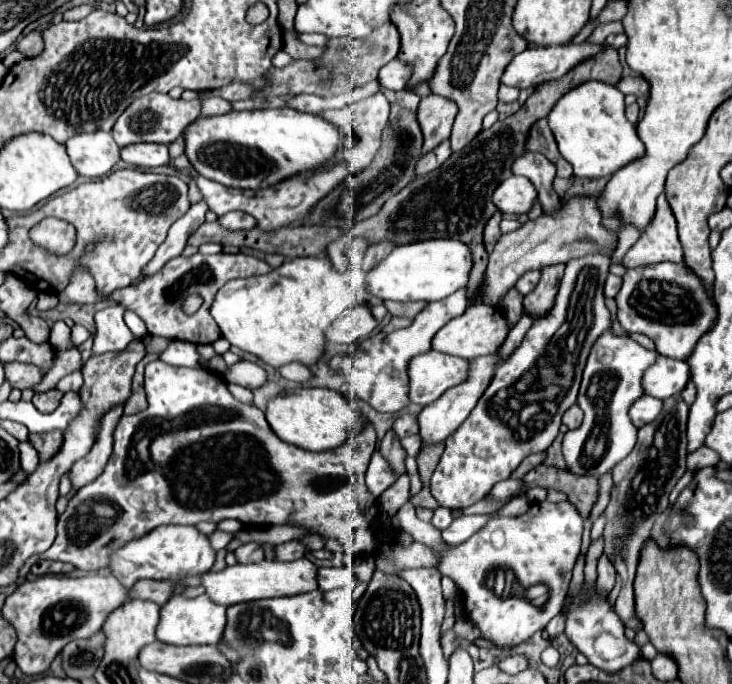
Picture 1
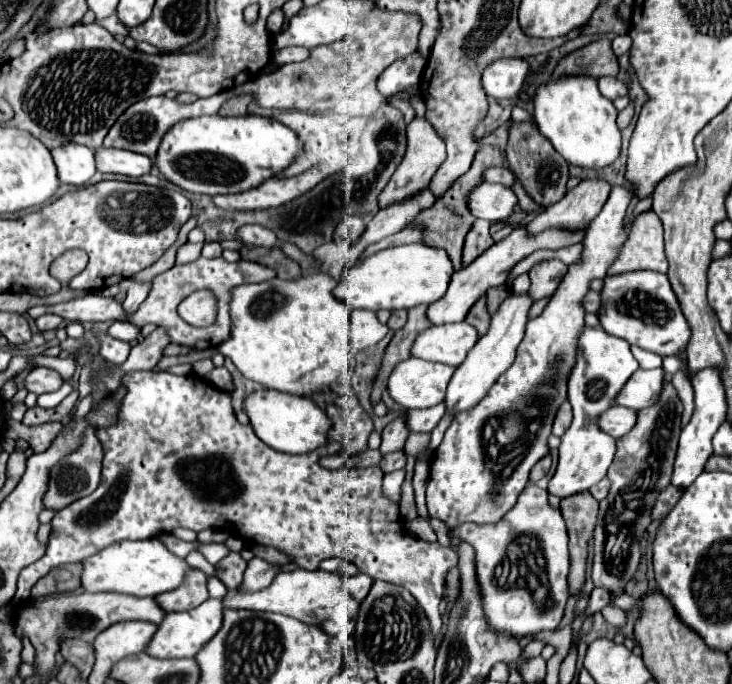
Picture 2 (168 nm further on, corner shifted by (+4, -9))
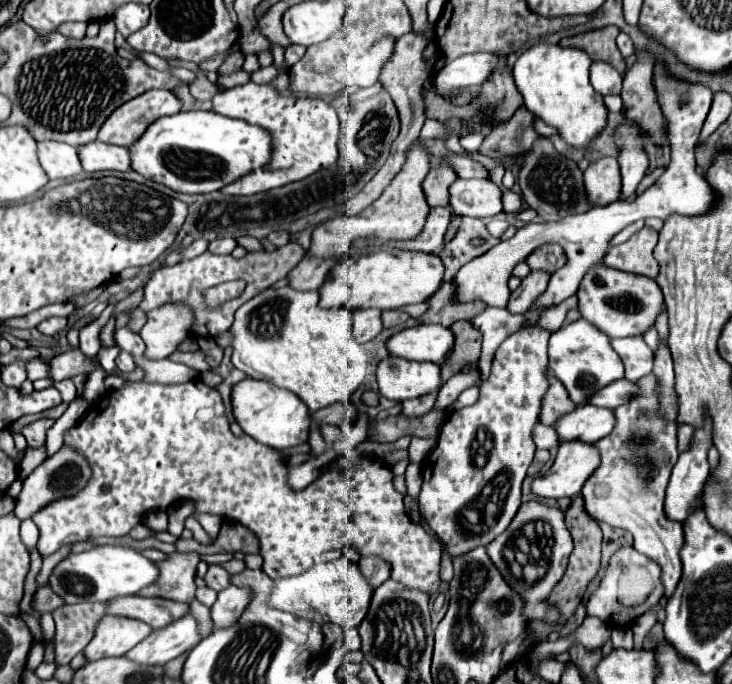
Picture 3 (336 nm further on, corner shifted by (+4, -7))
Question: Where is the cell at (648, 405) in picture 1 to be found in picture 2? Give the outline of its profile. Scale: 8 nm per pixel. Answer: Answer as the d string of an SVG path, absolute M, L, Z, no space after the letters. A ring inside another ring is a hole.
M613 405L611 409L607 409L605 413L599 415L599 429L615 439L623 437L625 433L629 433L629 429L633 429L637 421L637 413L633 409L627 409L627 407L617 407Z

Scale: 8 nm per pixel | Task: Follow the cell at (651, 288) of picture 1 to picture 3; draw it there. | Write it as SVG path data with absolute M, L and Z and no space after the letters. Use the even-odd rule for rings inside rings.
M595 265L585 273L577 297L577 309L581 311L581 315L611 339L645 335L649 327L655 325L657 315L663 309L661 287L655 283L655 279L609 269L605 265Z

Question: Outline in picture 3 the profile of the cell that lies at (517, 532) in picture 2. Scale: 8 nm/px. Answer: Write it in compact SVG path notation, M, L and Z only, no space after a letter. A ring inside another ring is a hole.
M525 501L521 503L513 523L487 545L487 555L509 583L509 587L521 595L523 599L523 615L533 621L539 619L549 625L559 625L559 611L549 603L549 593L559 583L561 575L567 567L567 557L573 549L573 539L569 529L565 527L563 511L559 507L541 503L541 501Z

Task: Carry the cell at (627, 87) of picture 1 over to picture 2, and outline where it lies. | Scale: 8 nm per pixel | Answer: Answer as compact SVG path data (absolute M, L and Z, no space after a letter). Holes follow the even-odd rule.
M599 77L599 91L603 93L603 97L607 99L615 99L615 97L621 97L621 95L627 95L627 85L617 79L617 77Z

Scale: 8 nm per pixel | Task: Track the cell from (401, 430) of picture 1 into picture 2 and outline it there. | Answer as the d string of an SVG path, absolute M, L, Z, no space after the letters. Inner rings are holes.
M441 401L431 409L415 409L415 411L409 411L407 425L415 433L429 433L439 423L443 413L445 413L445 401Z

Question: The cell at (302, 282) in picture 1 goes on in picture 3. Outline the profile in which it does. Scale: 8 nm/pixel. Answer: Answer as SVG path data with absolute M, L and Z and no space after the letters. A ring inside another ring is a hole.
M291 287L281 289L265 289L257 293L253 299L243 303L231 325L231 363L241 369L245 375L253 379L269 381L277 387L293 391L309 411L317 411L329 407L337 401L349 401L351 393L359 387L359 383L367 375L369 357L351 335L351 313L341 309L323 309L319 307L319 291L295 291Z

